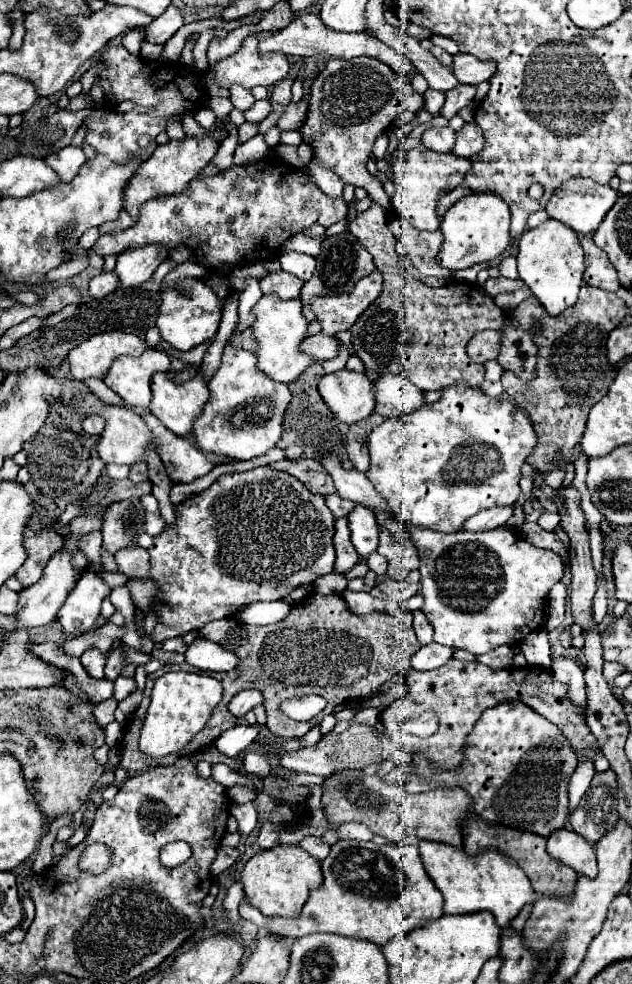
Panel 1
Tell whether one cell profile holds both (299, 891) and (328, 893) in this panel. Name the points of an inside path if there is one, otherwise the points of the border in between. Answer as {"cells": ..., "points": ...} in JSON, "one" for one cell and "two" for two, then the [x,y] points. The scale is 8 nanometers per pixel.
{"cells":"two","points":[[270,918],[283,917],[295,919],[301,915],[303,906],[309,900],[310,893],[314,889],[321,887],[323,883],[321,861]]}

